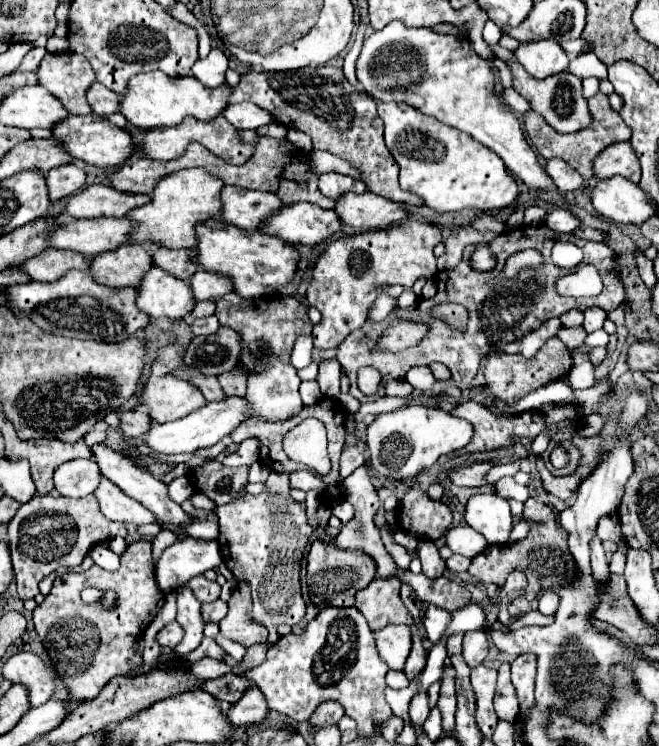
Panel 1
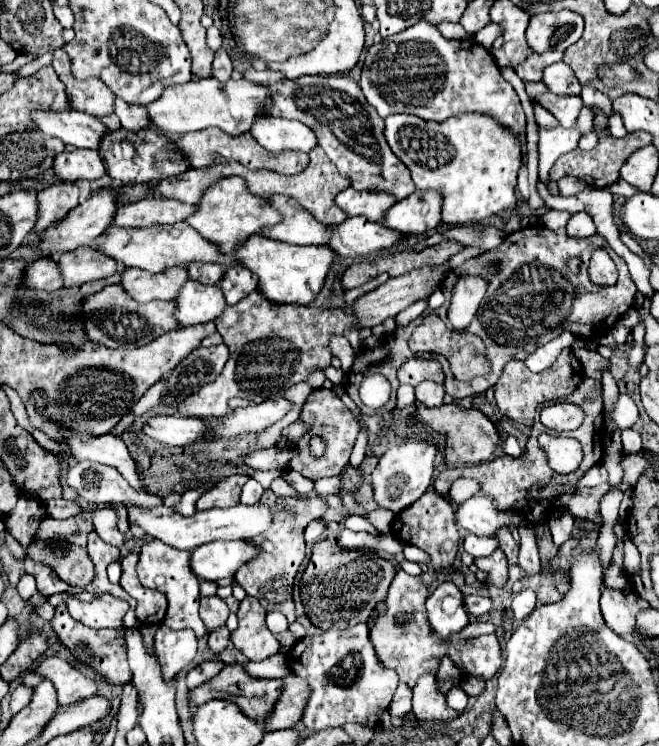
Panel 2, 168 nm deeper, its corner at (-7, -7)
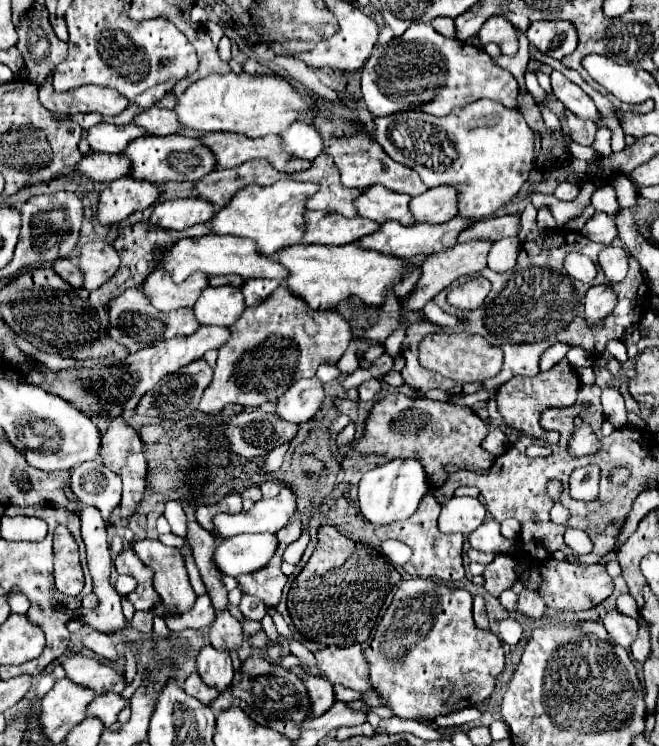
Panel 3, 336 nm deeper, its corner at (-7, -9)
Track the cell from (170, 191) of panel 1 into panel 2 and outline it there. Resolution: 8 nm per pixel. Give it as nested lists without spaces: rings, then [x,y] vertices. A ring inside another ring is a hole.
[[[226,177],[208,187],[198,211],[186,219],[186,223],[194,227],[202,237],[206,237],[208,241],[216,241],[220,245],[220,251],[226,255],[232,255],[248,237],[262,233],[262,229],[278,225],[280,221],[280,211],[276,211],[268,203],[268,199],[250,193],[242,177]]]

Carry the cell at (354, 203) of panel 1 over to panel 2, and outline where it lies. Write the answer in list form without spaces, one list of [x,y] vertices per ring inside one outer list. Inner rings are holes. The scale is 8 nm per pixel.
[[[414,191],[410,197],[398,201],[380,223],[406,235],[430,233],[442,223],[440,205],[442,205],[440,193]]]

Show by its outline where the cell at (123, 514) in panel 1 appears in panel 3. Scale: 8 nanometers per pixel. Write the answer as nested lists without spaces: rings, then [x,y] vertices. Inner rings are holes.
[[[282,489],[278,497],[260,499],[250,511],[236,515],[220,513],[214,521],[214,539],[222,541],[240,533],[278,533],[296,511],[296,495],[292,489]]]

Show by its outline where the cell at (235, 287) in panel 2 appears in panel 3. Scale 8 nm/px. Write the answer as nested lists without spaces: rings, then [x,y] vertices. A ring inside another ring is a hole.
[[[246,279],[240,287],[246,305],[256,305],[260,303],[264,297],[268,297],[276,287],[280,285],[280,281],[276,279]]]

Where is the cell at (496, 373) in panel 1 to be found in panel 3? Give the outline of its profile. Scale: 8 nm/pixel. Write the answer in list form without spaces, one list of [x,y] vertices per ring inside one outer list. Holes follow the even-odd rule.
[[[564,357],[546,373],[538,373],[534,377],[516,375],[510,381],[506,381],[496,393],[496,403],[498,403],[498,411],[504,417],[508,427],[522,431],[526,435],[532,435],[532,437],[546,437],[546,431],[538,423],[542,411],[548,407],[574,405],[578,391],[580,391],[580,377],[574,371],[574,367],[568,363],[568,359]]]

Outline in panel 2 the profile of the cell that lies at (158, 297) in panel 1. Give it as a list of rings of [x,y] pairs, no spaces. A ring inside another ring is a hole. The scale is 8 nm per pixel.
[[[188,281],[176,301],[178,307],[174,311],[174,317],[182,327],[214,321],[226,309],[222,289],[218,285],[202,285],[200,281]]]

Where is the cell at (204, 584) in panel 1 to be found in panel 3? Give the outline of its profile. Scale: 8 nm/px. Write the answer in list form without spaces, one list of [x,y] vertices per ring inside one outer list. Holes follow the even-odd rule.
[[[216,611],[216,619],[208,631],[208,639],[216,649],[238,649],[244,639],[240,621],[230,611]]]

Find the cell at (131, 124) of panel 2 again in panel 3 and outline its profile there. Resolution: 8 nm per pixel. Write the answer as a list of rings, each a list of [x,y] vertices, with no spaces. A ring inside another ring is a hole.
[[[160,107],[142,109],[140,113],[134,115],[130,123],[146,129],[150,135],[172,135],[180,131],[180,121],[176,119],[176,113]]]

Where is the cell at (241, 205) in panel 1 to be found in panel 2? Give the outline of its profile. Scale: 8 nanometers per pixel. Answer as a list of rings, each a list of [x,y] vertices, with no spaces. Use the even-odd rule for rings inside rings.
[[[274,195],[270,197],[272,207],[276,207],[282,215],[284,221],[276,227],[264,229],[264,237],[278,239],[284,243],[294,243],[294,245],[326,245],[332,235],[332,225],[324,225],[312,217],[304,207],[298,205],[294,197],[286,195]]]

